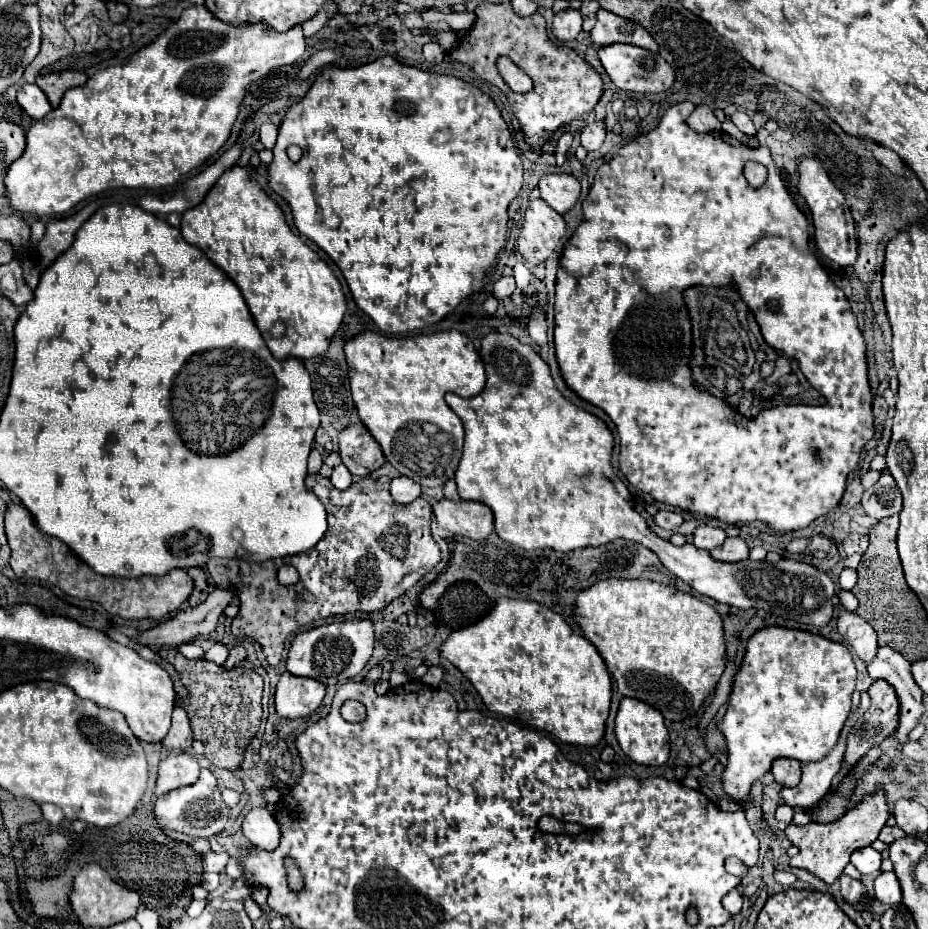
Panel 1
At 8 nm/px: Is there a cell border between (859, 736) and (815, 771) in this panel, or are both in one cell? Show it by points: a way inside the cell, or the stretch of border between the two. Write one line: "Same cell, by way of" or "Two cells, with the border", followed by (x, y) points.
Two cells, with the border (831, 790), (832, 781), (839, 773), (843, 763), (847, 736), (855, 722), (869, 709), (870, 696), (868, 692)

